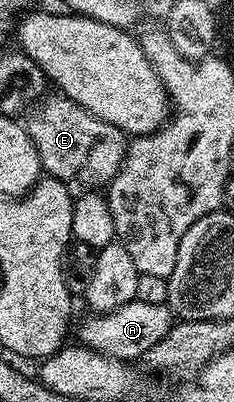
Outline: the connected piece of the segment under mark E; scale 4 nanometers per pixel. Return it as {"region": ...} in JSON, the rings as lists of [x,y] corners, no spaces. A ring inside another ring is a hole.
{"region":[[[51,96],[42,99],[28,113],[30,116],[29,120],[27,119],[29,137],[31,142],[35,142],[35,150],[41,159],[44,175],[66,182],[78,180],[79,183],[85,184],[81,186],[108,185],[125,160],[126,133],[103,122],[95,114],[83,110],[83,106],[65,96]]]}

